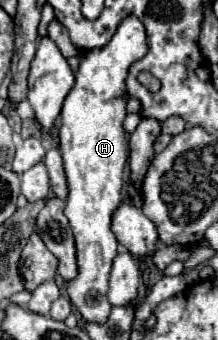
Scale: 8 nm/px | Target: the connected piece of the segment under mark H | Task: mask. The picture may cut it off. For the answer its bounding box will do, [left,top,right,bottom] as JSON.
[61,16,147,322]

